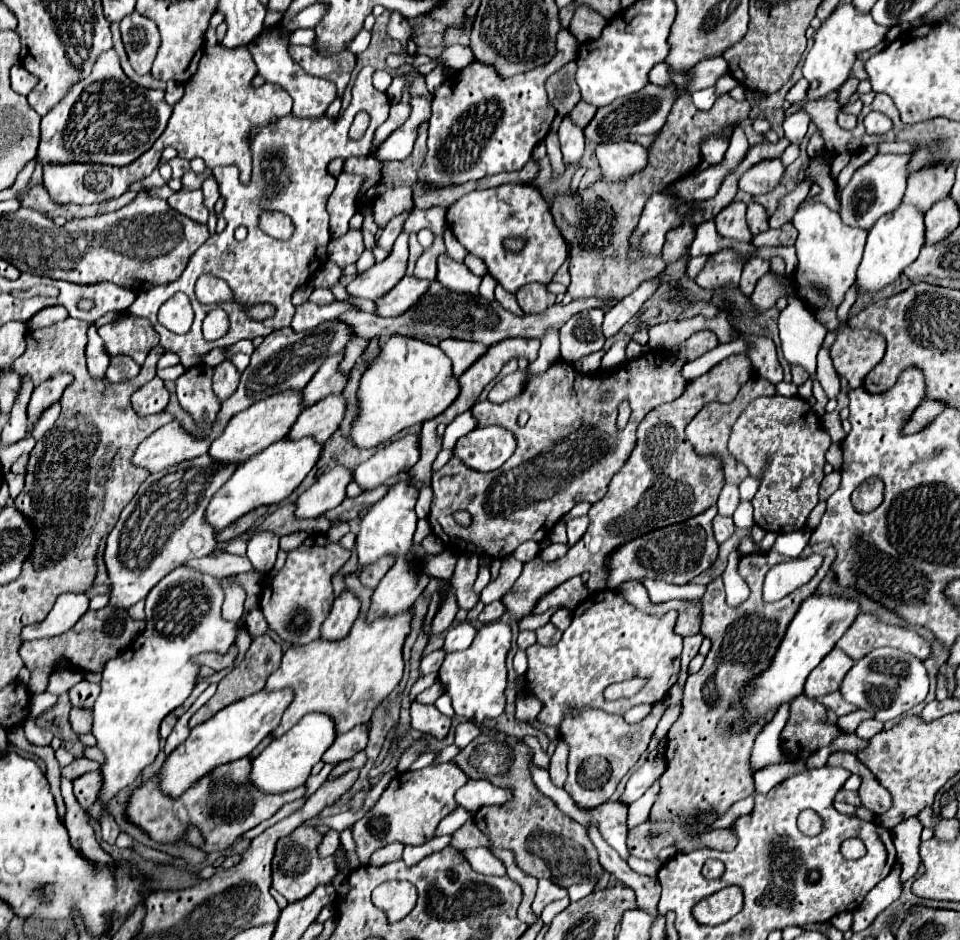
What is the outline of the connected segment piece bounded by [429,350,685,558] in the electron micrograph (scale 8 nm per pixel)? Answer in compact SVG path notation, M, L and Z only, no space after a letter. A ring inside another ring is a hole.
M651 350L643 354L637 360L625 362L621 368L615 372L599 372L599 374L577 374L571 364L565 362L555 362L545 374L533 378L525 390L515 396L513 400L505 404L493 404L489 400L483 400L471 408L473 418L477 420L477 428L481 426L501 426L509 432L515 434L517 440L517 450L513 456L493 472L477 472L467 468L459 460L449 460L441 470L433 472L433 502L431 502L431 512L429 512L429 524L441 538L447 550L459 554L483 554L485 548L501 548L501 558L513 554L513 550L525 542L525 540L545 540L547 532L555 526L555 522L569 512L577 502L597 502L607 494L607 486L611 478L623 468L627 458L631 456L635 448L635 430L639 422L645 418L647 412L651 412L655 406L663 402L675 400L685 386L685 380L679 376L679 368L683 362L667 362L667 354L663 350ZM607 390L609 396L607 400L599 402L601 392ZM627 400L631 404L631 418L625 430L617 436L617 408L619 404ZM527 410L529 412L529 422L525 428L517 424L519 414ZM457 510L467 510L473 516L473 522L469 528L459 526L453 520L453 512Z

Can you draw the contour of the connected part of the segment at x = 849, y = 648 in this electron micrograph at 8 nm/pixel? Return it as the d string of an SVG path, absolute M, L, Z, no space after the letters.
M859 614L853 626L843 634L835 648L843 650L851 660L859 660L875 648L891 646L909 652L924 661L931 654L930 642L917 638L902 627L887 626L873 614Z

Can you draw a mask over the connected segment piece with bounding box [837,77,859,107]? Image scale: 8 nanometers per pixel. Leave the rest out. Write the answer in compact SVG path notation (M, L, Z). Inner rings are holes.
M855 77L849 78L839 89L838 102L841 107L847 103L849 97L857 91L859 80Z

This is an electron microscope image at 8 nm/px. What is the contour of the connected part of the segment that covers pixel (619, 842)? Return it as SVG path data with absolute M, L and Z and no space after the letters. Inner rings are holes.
M533 758L529 760L529 768L531 768L531 776L533 776L535 786L537 786L545 796L553 798L555 804L557 804L563 812L567 812L573 820L579 820L583 826L595 826L595 828L601 832L603 840L605 840L611 848L615 848L623 860L627 860L627 858L631 856L631 854L629 854L629 848L627 848L627 844L625 844L625 838L627 838L627 810L629 810L627 804L605 802L605 804L595 806L595 808L583 808L583 806L579 806L563 788L555 788L553 782L549 780L549 772L547 772L545 768L541 768L541 766L537 766L537 764L533 762Z

